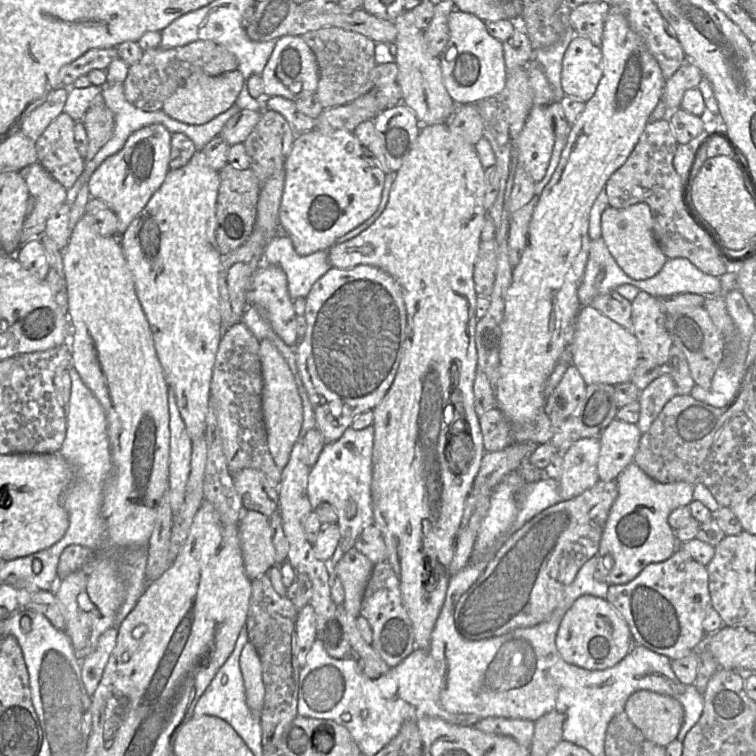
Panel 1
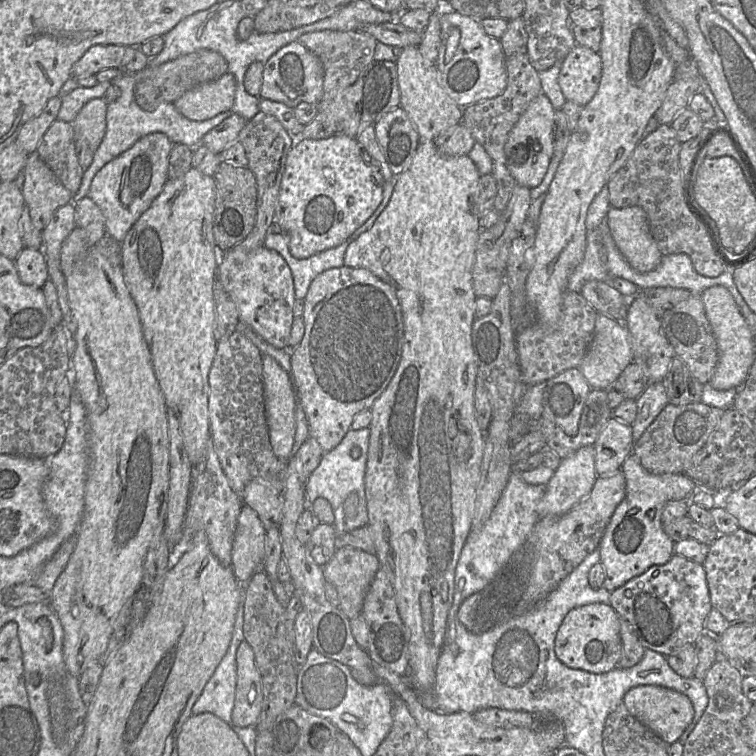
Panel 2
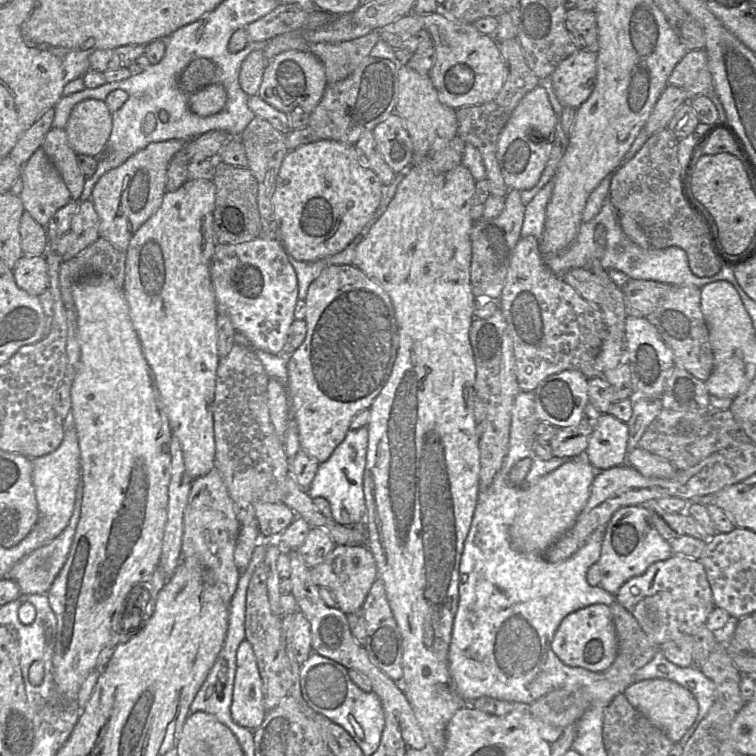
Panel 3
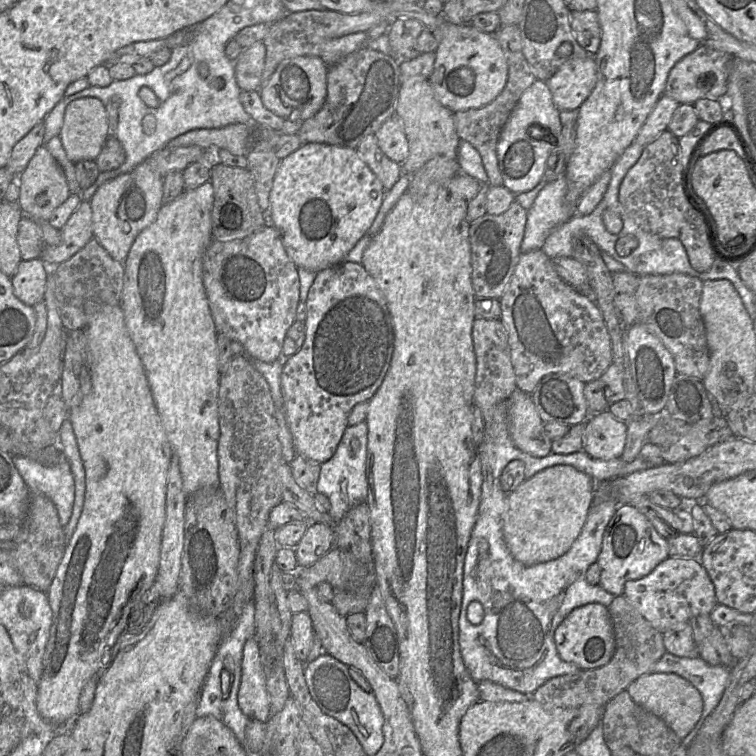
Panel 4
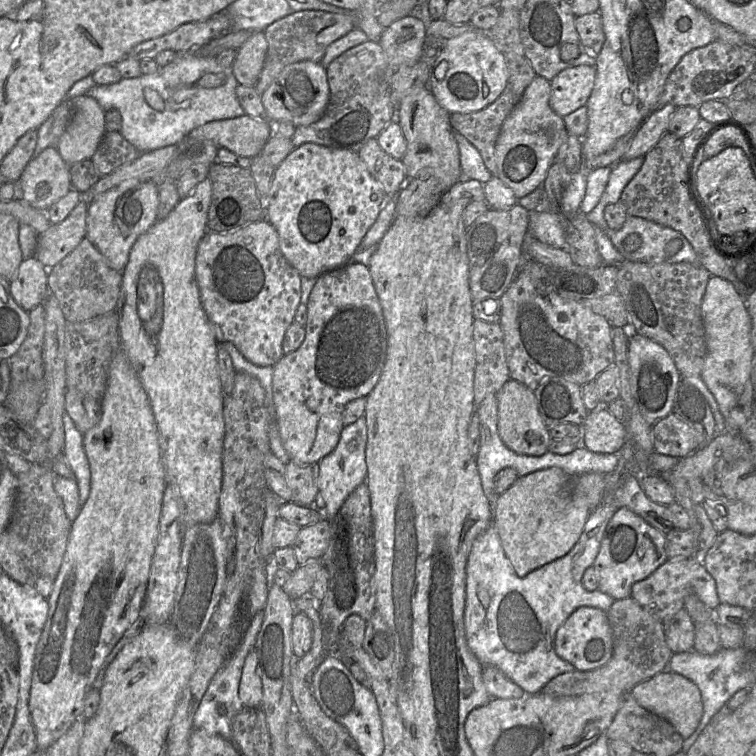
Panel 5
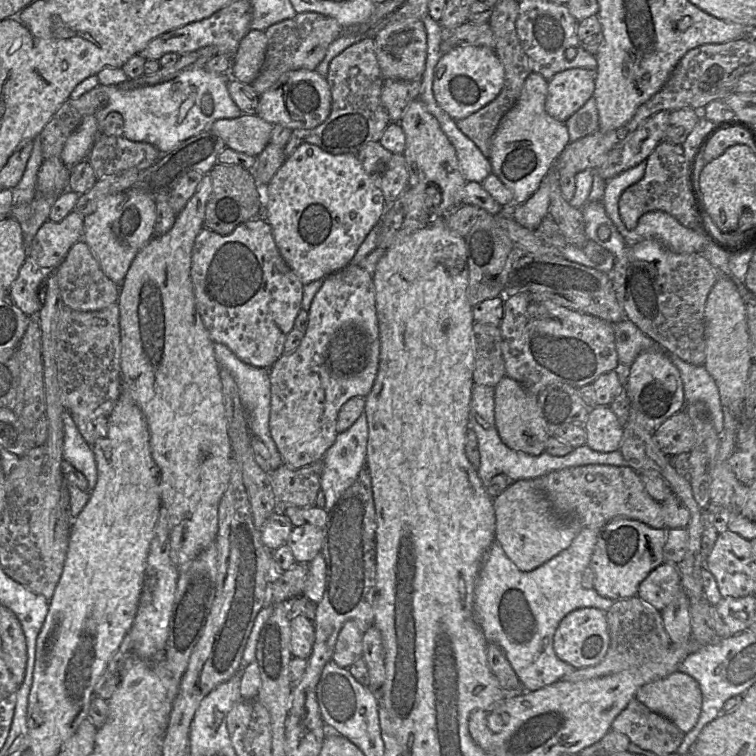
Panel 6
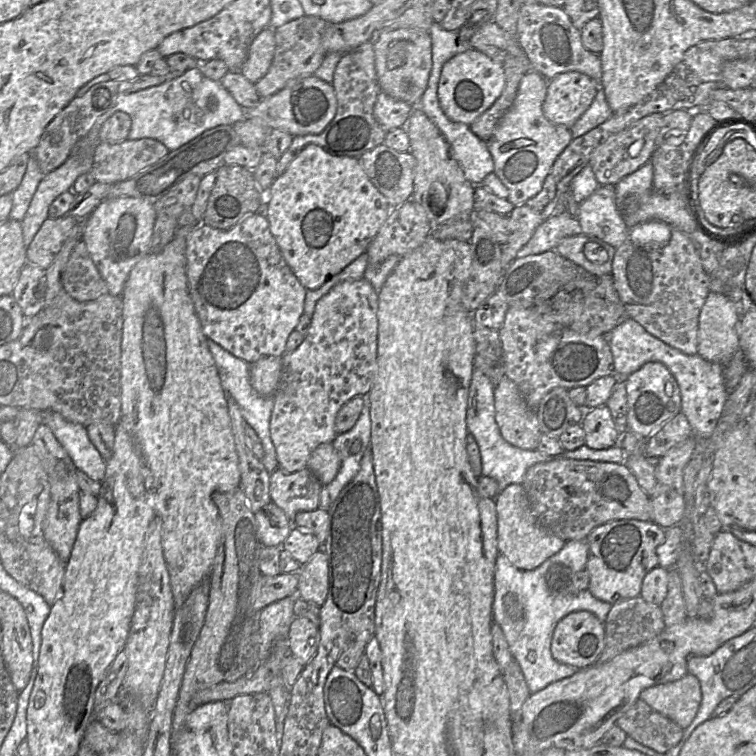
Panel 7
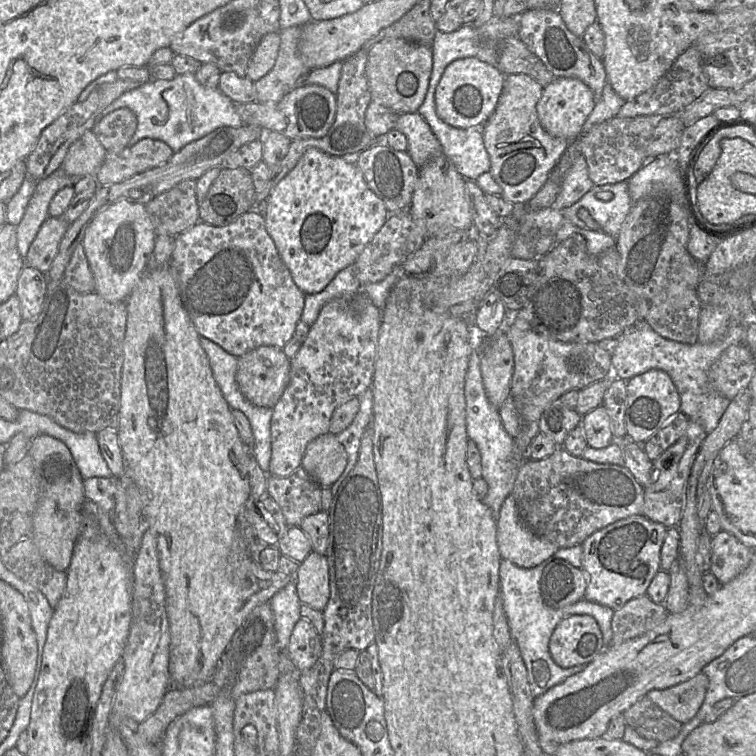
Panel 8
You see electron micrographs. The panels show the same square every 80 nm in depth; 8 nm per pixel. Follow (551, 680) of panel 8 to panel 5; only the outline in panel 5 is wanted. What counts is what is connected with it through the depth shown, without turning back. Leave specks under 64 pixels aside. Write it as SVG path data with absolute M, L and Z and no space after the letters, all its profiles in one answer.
M617 479L605 482L602 502L590 513L581 536L565 556L533 570L525 577L519 577L516 574L505 555L500 537L493 524L473 542L466 566L464 625L468 647L484 666L497 667L526 694L537 694L552 678L575 670L574 666L561 659L554 649L556 631L563 622L579 607L595 607L608 612L614 602L610 595L599 589L586 590L582 584L582 577L585 570L593 565L600 550L606 526L619 509L614 504L614 492L617 487Z

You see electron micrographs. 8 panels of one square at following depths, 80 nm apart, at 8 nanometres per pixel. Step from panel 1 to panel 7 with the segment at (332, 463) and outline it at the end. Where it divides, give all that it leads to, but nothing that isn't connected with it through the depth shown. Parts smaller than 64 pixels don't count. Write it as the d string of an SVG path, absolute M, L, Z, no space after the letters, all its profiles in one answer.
M365 398L365 404L354 426L344 433L337 434L332 441L333 447L338 451L341 458L341 466L335 478L329 484L324 485L329 493L331 503L336 499L342 488L357 474L364 451L366 451L370 444L370 432L371 420L369 404Z

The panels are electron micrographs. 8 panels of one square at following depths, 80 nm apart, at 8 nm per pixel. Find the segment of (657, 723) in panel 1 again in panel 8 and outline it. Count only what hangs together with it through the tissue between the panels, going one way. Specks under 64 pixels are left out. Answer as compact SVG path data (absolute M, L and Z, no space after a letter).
M700 671L694 677L665 689L647 692L653 703L681 724L691 720L701 707L709 684L708 677Z

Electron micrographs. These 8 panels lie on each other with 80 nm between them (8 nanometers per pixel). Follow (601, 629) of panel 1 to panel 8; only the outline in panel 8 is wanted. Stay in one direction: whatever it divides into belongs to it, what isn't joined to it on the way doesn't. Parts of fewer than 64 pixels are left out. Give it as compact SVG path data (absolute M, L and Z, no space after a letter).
M572 614L562 619L549 641L550 655L562 668L587 665L604 648L597 621L586 614Z

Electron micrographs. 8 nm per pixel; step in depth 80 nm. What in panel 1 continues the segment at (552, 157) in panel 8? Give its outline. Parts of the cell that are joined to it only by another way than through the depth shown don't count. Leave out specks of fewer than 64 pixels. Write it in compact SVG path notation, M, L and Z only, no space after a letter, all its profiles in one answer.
M533 104L517 138L516 147L518 165L526 170L534 182L544 178L555 140L549 105Z

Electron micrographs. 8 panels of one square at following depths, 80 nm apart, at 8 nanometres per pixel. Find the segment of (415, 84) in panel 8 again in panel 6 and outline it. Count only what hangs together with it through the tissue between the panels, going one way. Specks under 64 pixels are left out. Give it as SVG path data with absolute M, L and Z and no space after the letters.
M405 19L382 24L374 31L375 54L384 80L421 80L427 60L427 32L422 20Z

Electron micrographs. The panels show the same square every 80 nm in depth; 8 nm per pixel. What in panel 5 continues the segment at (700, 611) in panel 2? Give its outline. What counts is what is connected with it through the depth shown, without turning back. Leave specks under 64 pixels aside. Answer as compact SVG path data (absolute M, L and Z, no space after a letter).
M697 552L690 558L668 559L646 579L634 583L630 597L655 618L664 621L684 608L685 598L690 593L694 593L713 612L720 604L715 580L702 564L701 553Z

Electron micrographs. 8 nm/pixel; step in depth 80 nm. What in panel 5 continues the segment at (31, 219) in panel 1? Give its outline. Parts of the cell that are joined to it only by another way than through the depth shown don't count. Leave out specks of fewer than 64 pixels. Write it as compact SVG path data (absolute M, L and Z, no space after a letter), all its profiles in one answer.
M55 146L47 147L29 161L18 182L14 182L18 185L21 199L40 211L47 211L72 189L69 168Z

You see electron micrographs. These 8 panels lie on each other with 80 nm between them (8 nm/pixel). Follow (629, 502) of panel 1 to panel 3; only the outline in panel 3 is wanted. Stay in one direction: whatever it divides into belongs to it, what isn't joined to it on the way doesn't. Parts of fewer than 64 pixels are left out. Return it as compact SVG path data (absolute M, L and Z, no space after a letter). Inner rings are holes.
M635 448L628 453L626 464L650 478L671 479L677 471L667 459L641 448ZM643 505L625 506L618 509L606 525L601 546L600 586L615 596L629 579L643 574L652 564L664 561L673 555L670 542L657 531L650 511Z

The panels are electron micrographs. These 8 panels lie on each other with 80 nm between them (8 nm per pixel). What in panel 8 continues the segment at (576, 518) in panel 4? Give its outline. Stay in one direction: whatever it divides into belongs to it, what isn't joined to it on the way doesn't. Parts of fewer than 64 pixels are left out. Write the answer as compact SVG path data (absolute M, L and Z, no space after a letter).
M512 494L501 505L496 522L500 556L518 567L536 567L559 549L526 527Z

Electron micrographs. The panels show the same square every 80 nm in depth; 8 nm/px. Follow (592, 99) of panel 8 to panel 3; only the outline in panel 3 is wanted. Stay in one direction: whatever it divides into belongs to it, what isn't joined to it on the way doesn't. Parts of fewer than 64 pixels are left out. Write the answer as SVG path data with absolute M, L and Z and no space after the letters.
M578 49L551 75L555 94L563 106L577 109L592 94L597 78L596 53Z

